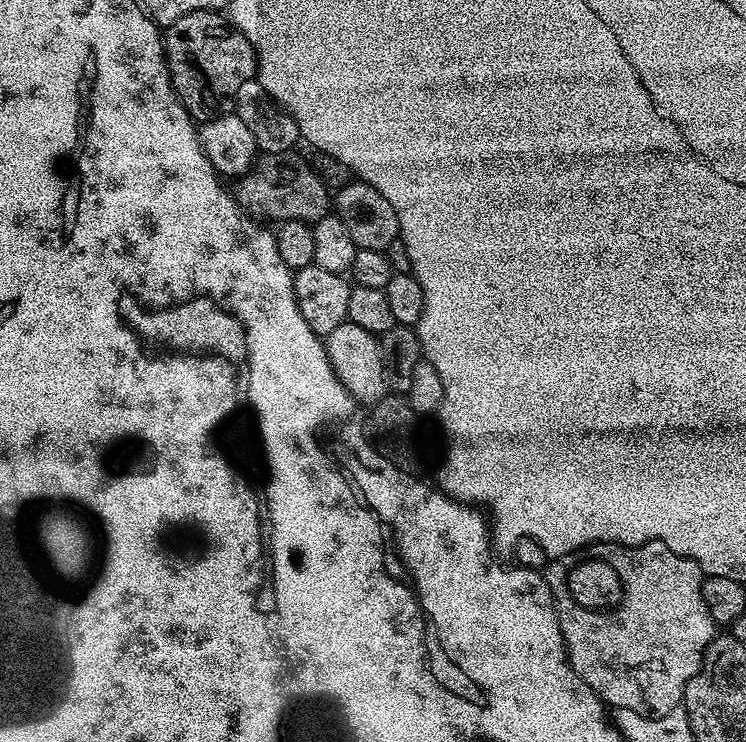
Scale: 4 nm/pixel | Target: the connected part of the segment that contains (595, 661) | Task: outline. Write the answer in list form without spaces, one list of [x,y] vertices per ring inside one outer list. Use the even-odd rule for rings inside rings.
[[[649,540],[637,548],[623,544],[589,544],[565,556],[551,561],[558,568],[558,578],[570,578],[570,588],[584,588],[604,594],[612,610],[620,614],[618,632],[606,632],[594,638],[594,634],[574,634],[570,630],[564,635],[568,647],[568,660],[582,682],[594,690],[594,694],[613,709],[634,710],[643,716],[665,716],[681,707],[686,686],[700,672],[704,665],[704,651],[717,635],[718,625],[710,618],[706,602],[702,598],[702,586],[706,579],[700,567],[690,558],[682,558],[670,546],[660,540]]]

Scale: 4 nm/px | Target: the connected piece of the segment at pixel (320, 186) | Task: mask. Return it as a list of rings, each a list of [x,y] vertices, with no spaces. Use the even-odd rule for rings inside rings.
[[[264,154],[251,172],[239,181],[241,208],[253,217],[269,216],[272,222],[307,220],[315,222],[330,212],[330,189],[307,159],[297,154]]]

